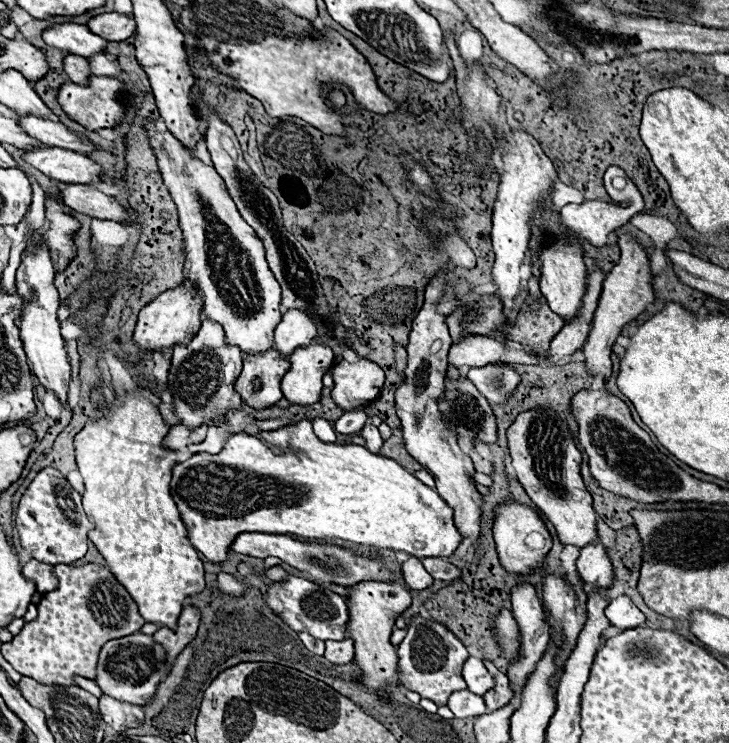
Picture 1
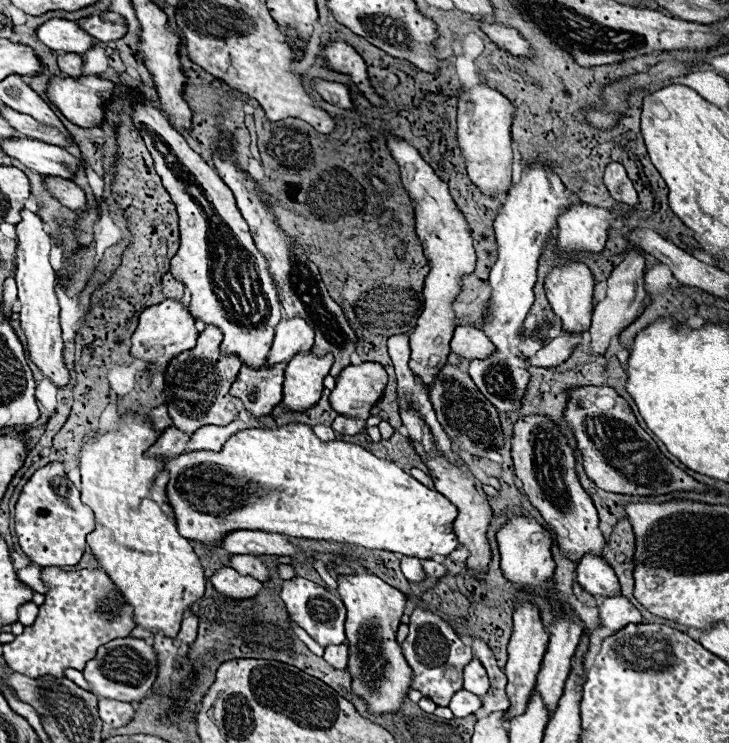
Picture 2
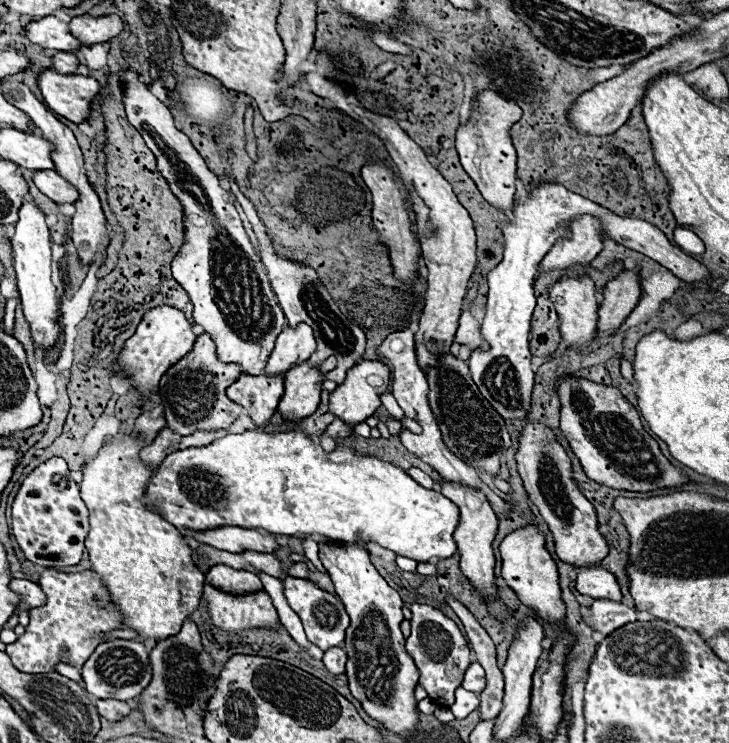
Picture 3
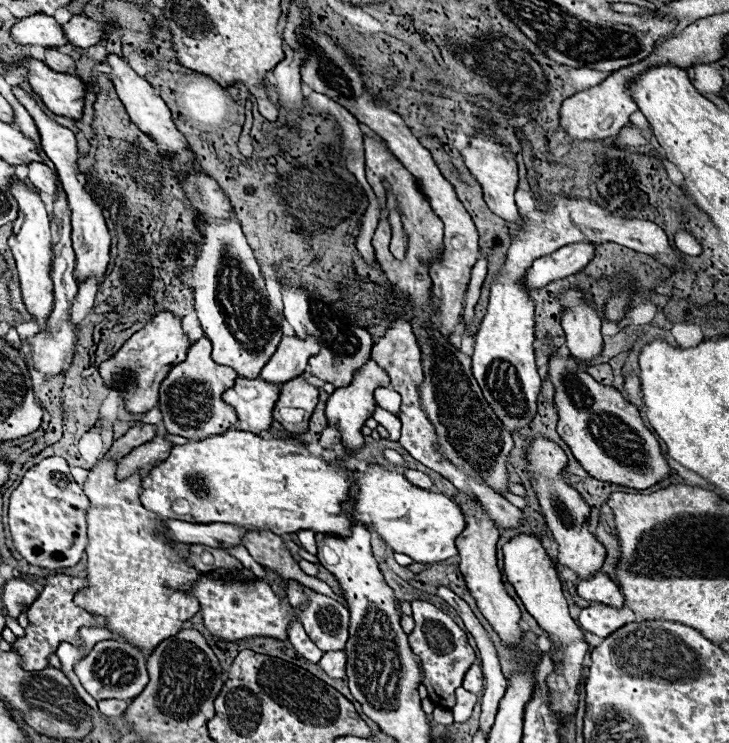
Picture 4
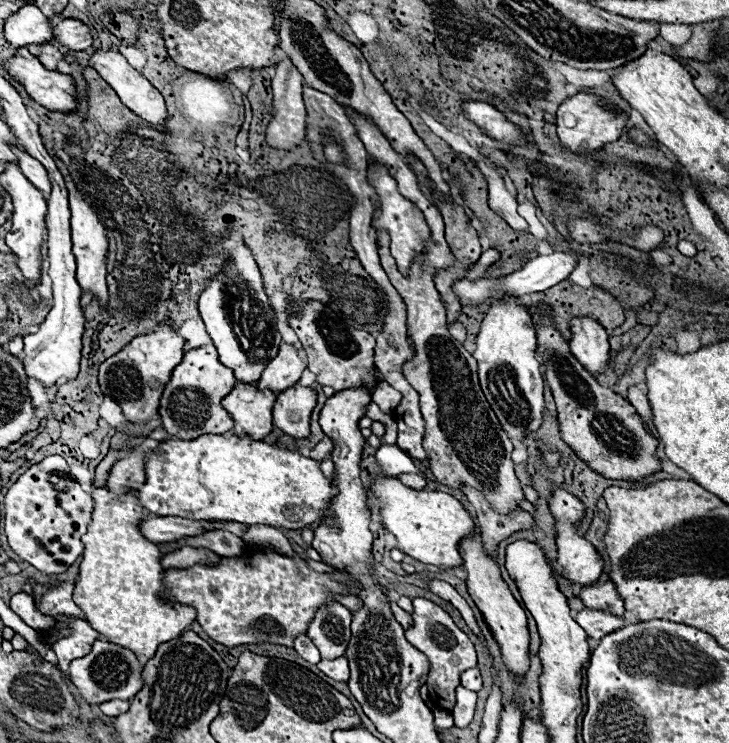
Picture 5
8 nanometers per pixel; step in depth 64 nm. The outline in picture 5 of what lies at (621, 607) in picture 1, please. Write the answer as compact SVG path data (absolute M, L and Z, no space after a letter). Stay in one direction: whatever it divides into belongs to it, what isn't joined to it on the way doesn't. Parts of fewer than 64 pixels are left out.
M584 608L582 612L578 612L576 616L576 622L586 630L586 634L594 640L600 640L602 636L610 634L610 632L616 632L618 628L622 628L626 624L624 618L620 616L614 616L610 612L598 612L598 610L590 610L590 608Z

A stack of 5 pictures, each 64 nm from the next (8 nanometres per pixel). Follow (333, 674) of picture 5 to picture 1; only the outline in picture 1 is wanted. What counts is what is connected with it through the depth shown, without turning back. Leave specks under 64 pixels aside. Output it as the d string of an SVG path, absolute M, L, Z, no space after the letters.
M342 640L342 642L326 642L326 652L324 658L328 658L332 664L348 664L354 658L354 648L352 640Z

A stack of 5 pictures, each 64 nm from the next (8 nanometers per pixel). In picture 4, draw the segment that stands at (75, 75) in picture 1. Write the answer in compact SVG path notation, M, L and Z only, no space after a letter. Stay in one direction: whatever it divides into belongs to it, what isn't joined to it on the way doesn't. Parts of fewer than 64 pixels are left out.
M46 48L46 58L44 58L44 64L52 70L58 70L58 72L66 72L66 68L74 66L74 60L68 56L68 54L60 54L56 48Z

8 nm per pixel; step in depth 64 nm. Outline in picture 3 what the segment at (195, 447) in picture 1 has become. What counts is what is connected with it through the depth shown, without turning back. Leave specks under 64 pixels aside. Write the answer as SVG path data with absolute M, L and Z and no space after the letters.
M214 430L214 432L194 432L192 436L188 436L188 438L182 438L182 440L180 440L180 448L190 448L190 446L206 446L206 444L210 444L212 440L226 436L228 432L230 432L230 430Z

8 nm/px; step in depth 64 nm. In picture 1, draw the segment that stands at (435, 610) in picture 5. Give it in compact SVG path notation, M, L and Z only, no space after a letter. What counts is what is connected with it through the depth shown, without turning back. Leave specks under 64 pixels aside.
M420 614L412 616L408 634L398 646L398 656L402 656L402 686L418 692L422 698L428 698L438 706L446 706L452 692L466 688L466 682L462 680L462 664L470 654L444 624L432 618L422 618Z

